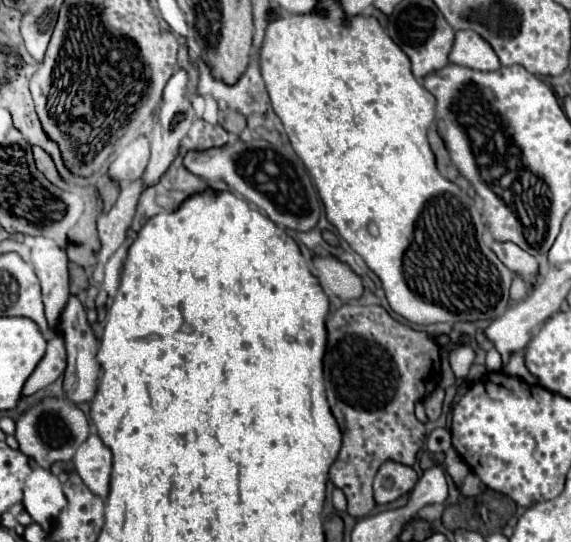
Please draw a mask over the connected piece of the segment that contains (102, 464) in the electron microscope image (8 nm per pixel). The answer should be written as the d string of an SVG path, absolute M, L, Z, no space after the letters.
M90 435L78 447L72 463L86 487L106 499L112 471L112 451L104 445L104 441L98 435Z

